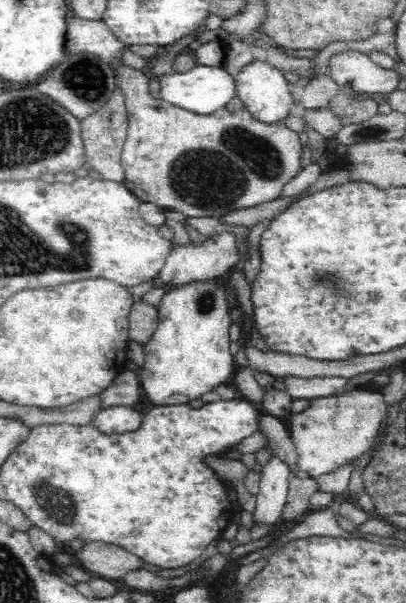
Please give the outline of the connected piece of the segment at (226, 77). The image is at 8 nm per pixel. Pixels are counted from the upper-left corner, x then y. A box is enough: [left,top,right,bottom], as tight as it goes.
[160,64,235,115]

